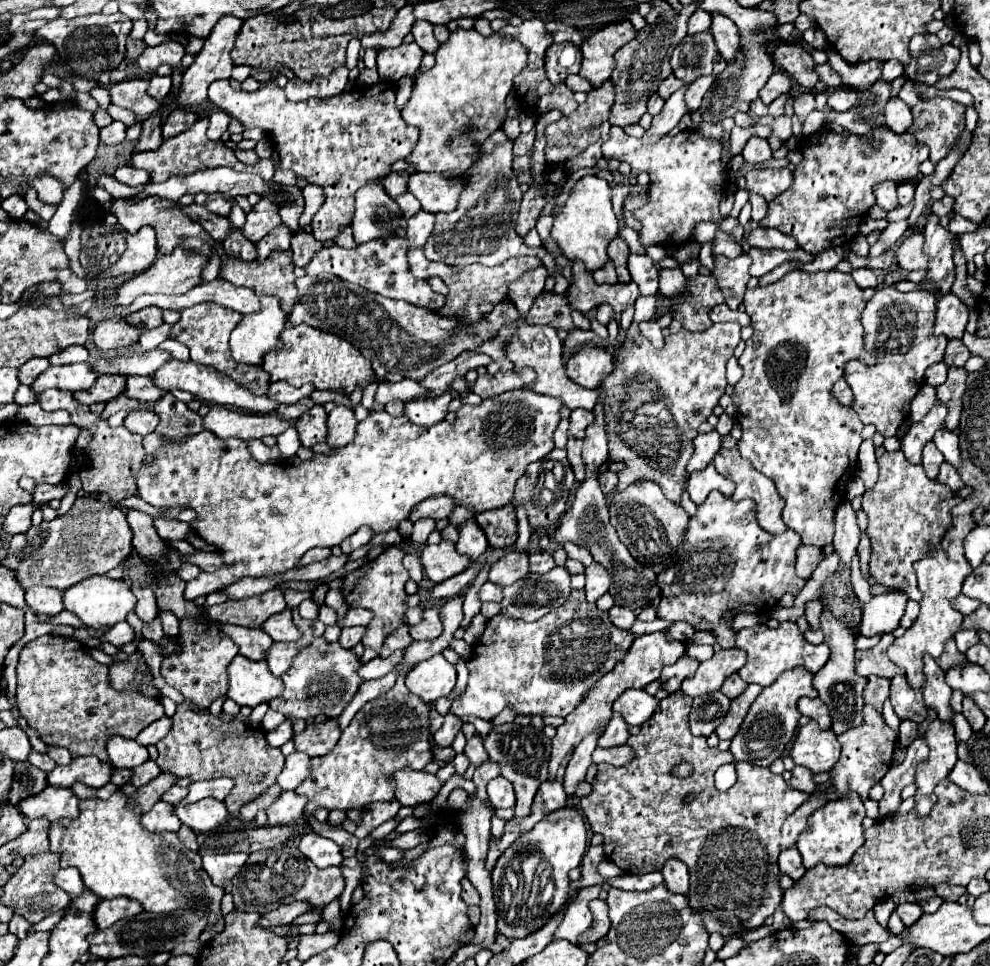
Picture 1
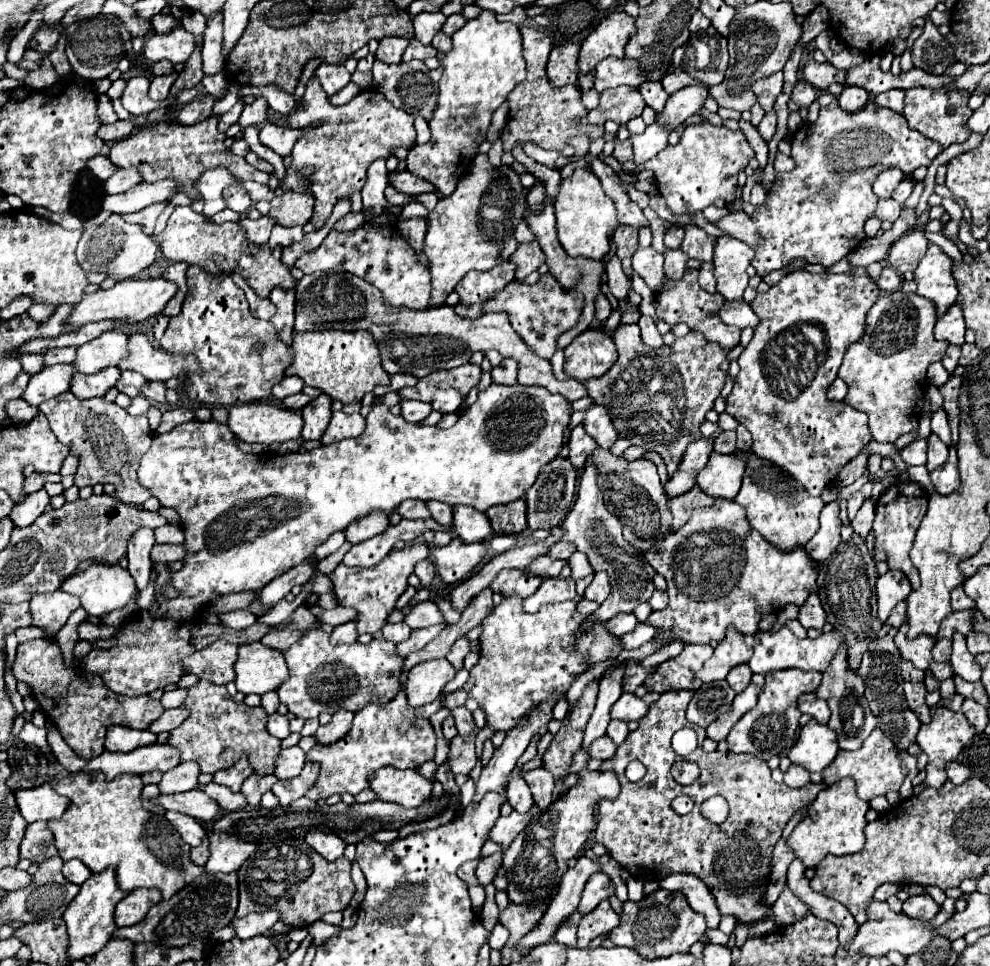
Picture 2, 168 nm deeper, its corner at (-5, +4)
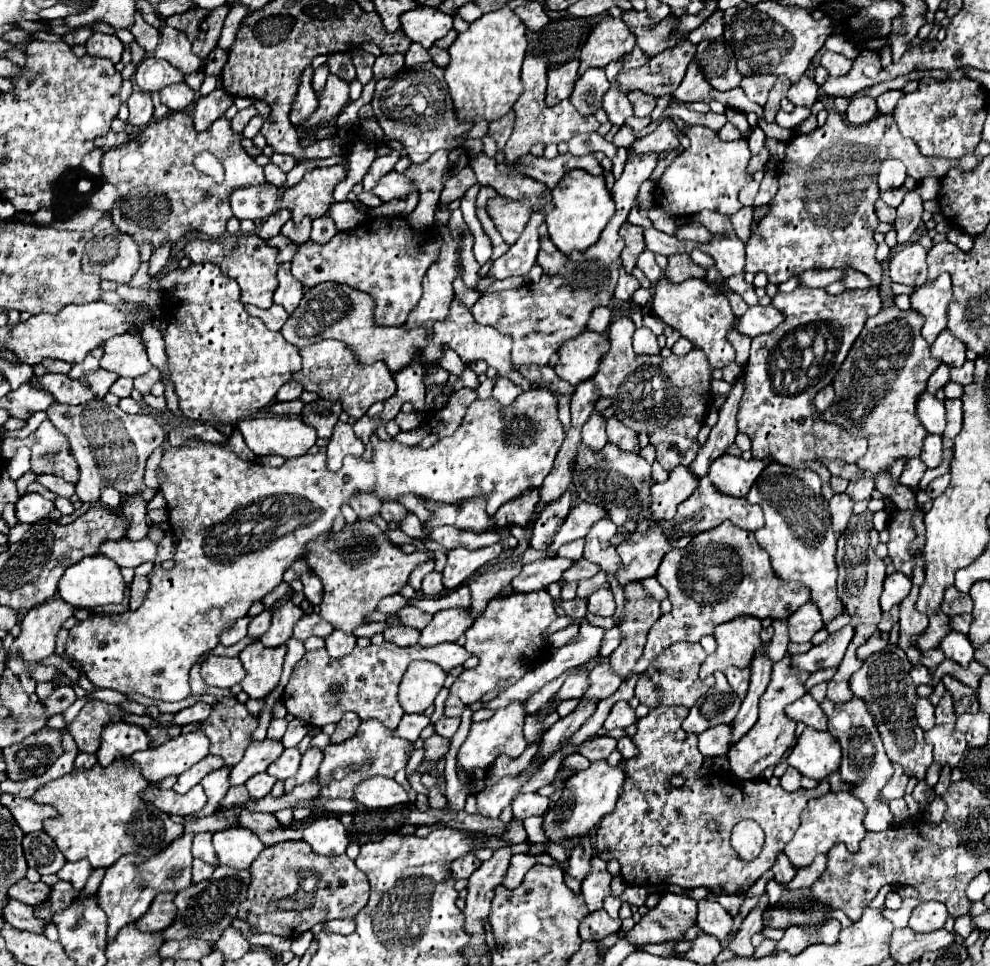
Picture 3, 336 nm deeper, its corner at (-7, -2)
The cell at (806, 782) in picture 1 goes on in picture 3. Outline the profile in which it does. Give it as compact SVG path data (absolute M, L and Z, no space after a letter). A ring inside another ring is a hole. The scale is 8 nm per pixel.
M788 766L788 770L786 770L784 776L780 778L780 786L782 786L784 790L788 790L788 792L794 792L794 790L800 788L800 780L802 780L802 774L800 774L798 770L794 770L794 768Z

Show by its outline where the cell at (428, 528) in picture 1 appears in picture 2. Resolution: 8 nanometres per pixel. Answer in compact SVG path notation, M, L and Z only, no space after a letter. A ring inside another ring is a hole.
M412 542L410 546L402 550L392 550L376 568L348 568L340 564L332 574L330 580L334 582L334 594L340 606L356 608L358 618L358 634L376 634L388 620L388 616L394 610L396 600L402 596L402 592L408 586L408 576L414 570L414 564L418 560L428 558L428 544L426 542Z

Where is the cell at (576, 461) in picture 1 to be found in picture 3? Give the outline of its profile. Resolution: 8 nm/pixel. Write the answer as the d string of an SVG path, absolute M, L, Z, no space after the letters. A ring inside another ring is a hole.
M594 412L590 420L582 428L582 442L590 446L592 450L602 450L604 444L608 442L606 436L606 418L600 416L600 412Z

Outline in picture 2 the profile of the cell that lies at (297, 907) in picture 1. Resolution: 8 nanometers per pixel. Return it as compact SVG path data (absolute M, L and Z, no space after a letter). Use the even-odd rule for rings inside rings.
M262 912L262 914L248 914L244 918L236 918L234 926L236 926L236 936L240 936L242 940L258 936L258 934L266 934L276 922L280 920L280 912Z

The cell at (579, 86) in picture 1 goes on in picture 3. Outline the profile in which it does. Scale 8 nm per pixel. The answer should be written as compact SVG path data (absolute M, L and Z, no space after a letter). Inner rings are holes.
M686 38L676 46L666 48L662 54L654 56L642 68L622 70L616 78L620 90L624 94L628 94L630 90L642 90L656 98L664 94L672 94L680 86L686 68L694 58L694 50L696 46Z

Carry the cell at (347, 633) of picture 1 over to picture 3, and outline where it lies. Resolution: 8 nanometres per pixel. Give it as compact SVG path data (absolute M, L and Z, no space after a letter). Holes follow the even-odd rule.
M334 630L330 636L324 638L324 642L326 642L326 650L332 658L342 658L342 656L350 654L352 648L356 646L356 638L342 630Z

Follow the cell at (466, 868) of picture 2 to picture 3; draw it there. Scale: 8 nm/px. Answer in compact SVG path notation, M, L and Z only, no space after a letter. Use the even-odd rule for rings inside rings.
M466 854L466 856L458 858L454 864L450 864L450 872L452 872L452 876L454 876L456 880L460 880L460 878L470 878L470 874L472 874L474 870L478 870L478 866L480 866L480 860L478 860L474 854Z

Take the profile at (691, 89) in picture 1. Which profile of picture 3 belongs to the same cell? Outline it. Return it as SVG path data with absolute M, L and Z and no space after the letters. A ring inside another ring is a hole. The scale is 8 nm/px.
M664 120L656 132L636 140L630 148L628 148L628 154L630 156L644 156L644 154L662 154L666 150L674 150L678 148L680 142L678 142L678 136L674 132L674 122L672 120Z

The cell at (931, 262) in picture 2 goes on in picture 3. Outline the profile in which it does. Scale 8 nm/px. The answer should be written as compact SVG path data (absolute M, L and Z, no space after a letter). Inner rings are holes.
M940 274L932 284L916 288L910 296L912 310L924 316L922 336L932 344L936 336L946 328L946 310L952 300L950 274Z

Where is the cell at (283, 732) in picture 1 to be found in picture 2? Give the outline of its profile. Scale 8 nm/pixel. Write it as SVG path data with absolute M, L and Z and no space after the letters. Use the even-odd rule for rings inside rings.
M270 714L266 730L272 736L276 736L276 738L282 740L282 738L286 738L290 734L290 720L286 716L280 716L280 714Z

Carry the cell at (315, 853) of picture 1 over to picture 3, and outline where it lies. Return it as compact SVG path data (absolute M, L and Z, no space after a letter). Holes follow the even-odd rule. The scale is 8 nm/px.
M336 816L316 818L312 824L304 828L304 840L314 848L316 854L322 854L322 856L344 854L350 842L346 828Z

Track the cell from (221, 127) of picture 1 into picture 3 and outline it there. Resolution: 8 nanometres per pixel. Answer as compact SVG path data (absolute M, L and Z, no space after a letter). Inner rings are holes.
M248 106L246 110L238 110L238 114L232 118L232 130L242 132L252 116L256 116L256 108L254 106Z

